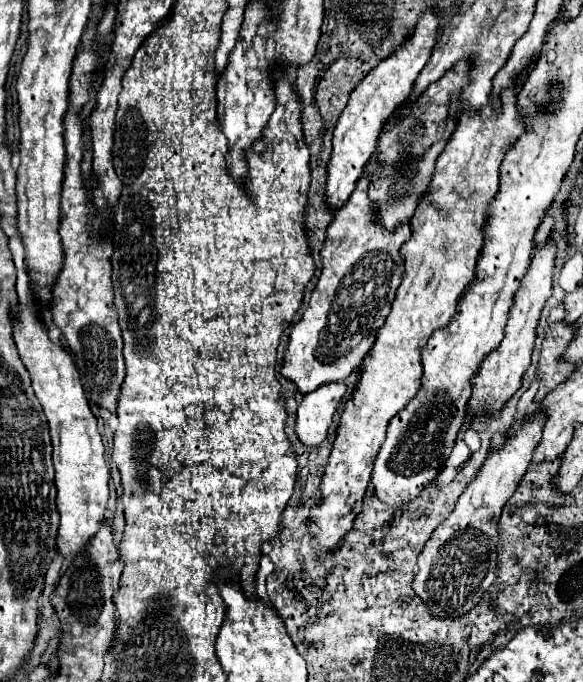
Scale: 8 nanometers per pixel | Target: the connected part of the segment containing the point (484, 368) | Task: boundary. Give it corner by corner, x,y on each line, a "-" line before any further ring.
550,237
534,249
530,269
524,277
522,287
518,289
518,293
514,297
514,305
512,305
512,311
508,315
504,339
494,351
490,351
486,355
484,363
480,365
480,371
476,373
476,379
472,379
472,385
474,385
472,399
470,399
472,415
476,415
480,411
488,411
488,413
496,415
504,407
504,403
520,389
522,375
530,365
530,355
532,355
532,347
534,347
534,339
536,339
536,327
538,327
542,307
546,305
548,297
552,295
552,277
554,277
556,253
558,253
558,245

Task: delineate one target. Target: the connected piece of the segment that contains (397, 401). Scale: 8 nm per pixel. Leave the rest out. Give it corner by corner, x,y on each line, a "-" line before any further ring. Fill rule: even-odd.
518,81
510,91
502,95
502,113
494,113
492,107
486,105
480,109
480,113
464,113
458,119
456,131
452,133
440,157
436,159
430,187
424,193
424,197
418,201
416,213
412,217
412,237
402,247
402,257
406,265
404,279
396,291
392,311
388,313
384,325
380,327
380,335
376,337
372,351
366,355
362,363
358,387
354,395
346,401
346,407
340,415
340,425
336,431
332,453
320,483
322,501
318,507
310,511
310,521
314,521
320,527
320,533
316,535
316,541
314,541
314,549
318,555
338,547
342,535
346,535
352,529
354,517
362,511
362,499
372,475
374,459
386,437
388,421
396,415
396,411
404,409
404,403
408,403
408,399
412,399
412,395
416,395
420,387
420,377
422,377
420,349
426,345
426,341
436,329
444,327
456,315
460,295
474,279
474,269
484,247
484,227
488,221
488,207
498,193
498,169
506,151
510,149
510,143
514,145
518,135
522,133
520,111
516,109
518,87
522,87
522,81

